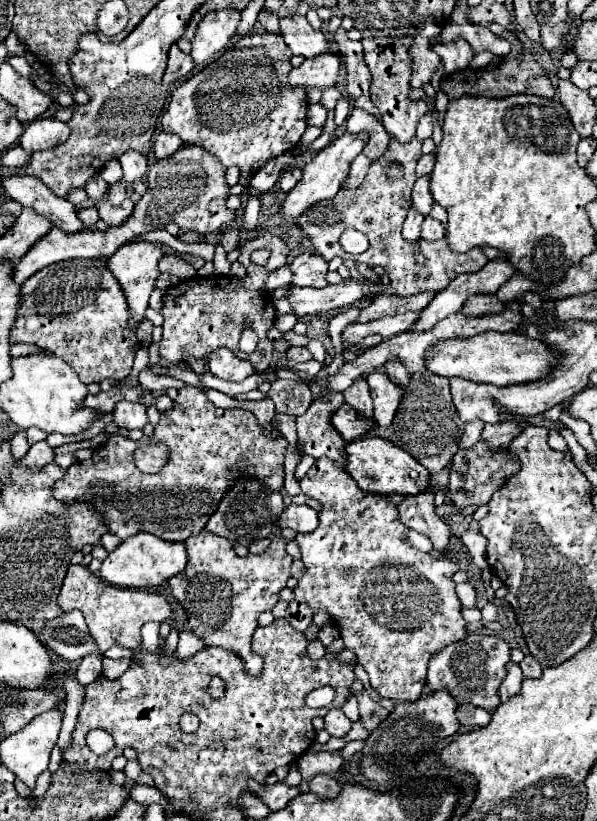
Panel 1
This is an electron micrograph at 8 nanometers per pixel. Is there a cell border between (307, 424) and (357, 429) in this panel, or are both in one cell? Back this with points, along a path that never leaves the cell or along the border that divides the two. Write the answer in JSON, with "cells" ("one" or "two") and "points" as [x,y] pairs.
{"cells":"two","points":[[344,403],[342,403],[331,414],[329,422],[330,425],[333,428],[335,428],[335,430],[343,437],[343,440],[345,440],[346,443]]}

